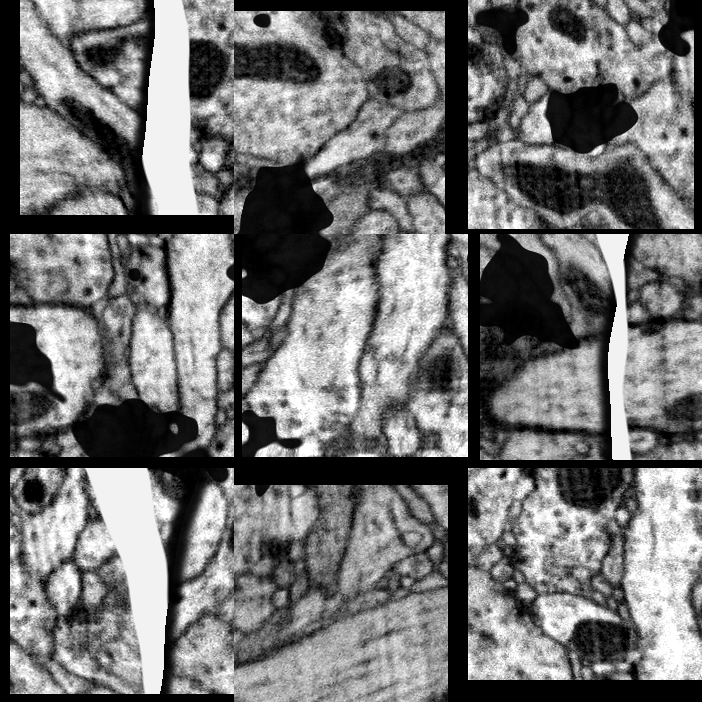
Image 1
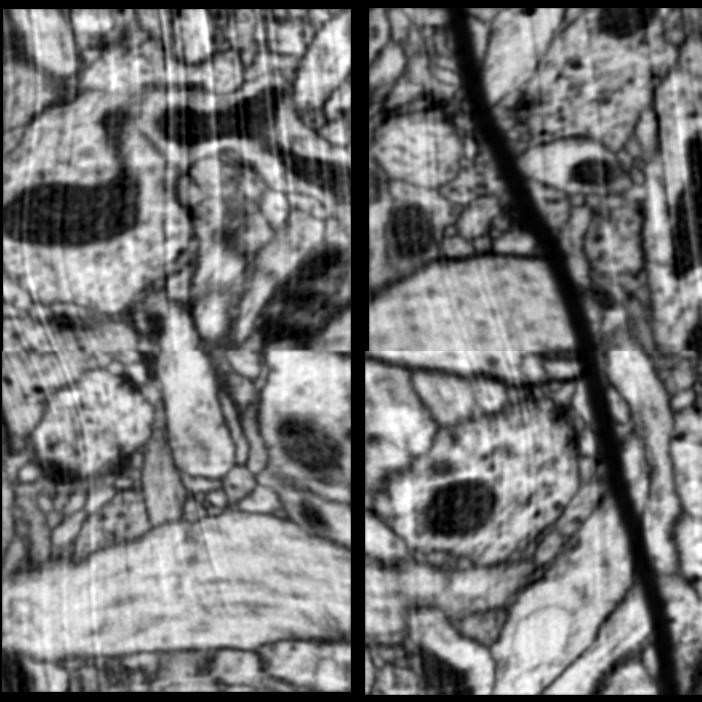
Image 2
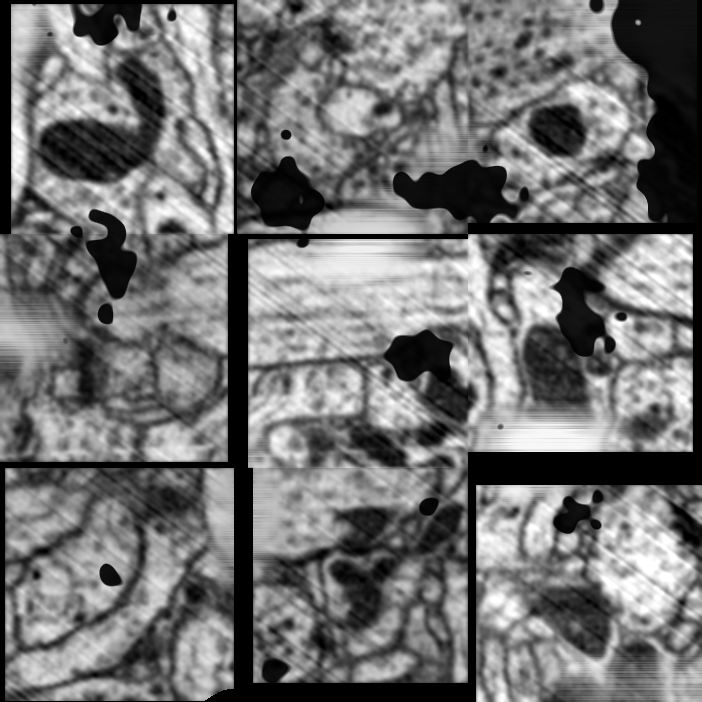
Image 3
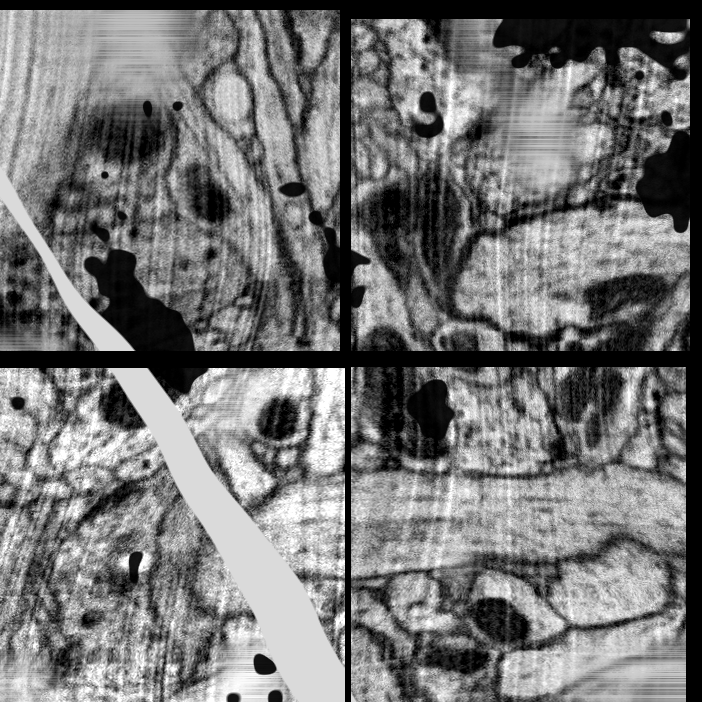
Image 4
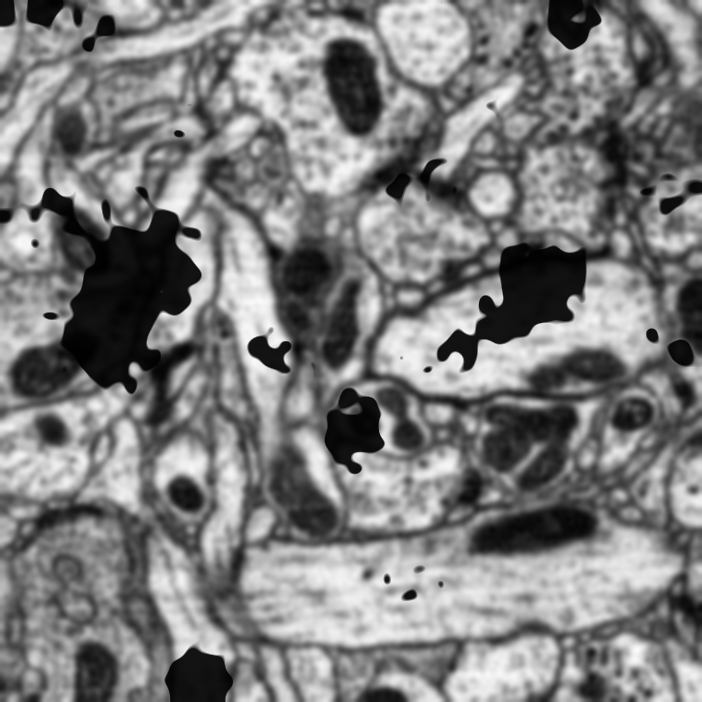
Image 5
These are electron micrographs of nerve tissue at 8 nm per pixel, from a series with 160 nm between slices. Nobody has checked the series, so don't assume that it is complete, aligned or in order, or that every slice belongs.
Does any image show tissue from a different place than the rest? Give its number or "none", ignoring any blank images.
none

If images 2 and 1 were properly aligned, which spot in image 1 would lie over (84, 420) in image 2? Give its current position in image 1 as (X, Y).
(240, 522)

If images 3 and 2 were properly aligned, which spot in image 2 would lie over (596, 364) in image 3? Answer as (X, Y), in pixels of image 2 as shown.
(394, 434)

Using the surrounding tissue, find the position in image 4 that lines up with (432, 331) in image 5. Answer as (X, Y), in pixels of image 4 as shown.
(515, 261)

